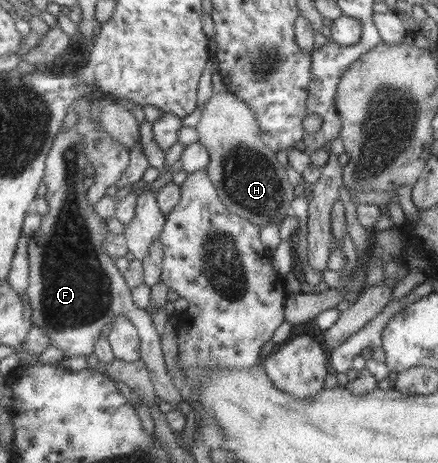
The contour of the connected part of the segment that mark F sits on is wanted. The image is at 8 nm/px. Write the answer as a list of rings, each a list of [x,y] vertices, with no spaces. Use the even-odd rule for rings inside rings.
[[[76,126],[65,127],[54,141],[54,145],[48,155],[45,169],[47,193],[44,196],[49,205],[49,212],[42,218],[41,225],[29,240],[28,252],[30,252],[30,287],[27,295],[34,307],[34,326],[42,327],[48,337],[52,339],[52,345],[58,347],[64,358],[76,357],[76,355],[92,355],[96,350],[96,343],[102,335],[102,327],[108,325],[118,316],[124,315],[132,323],[136,324],[142,343],[142,360],[150,373],[150,379],[155,387],[157,398],[162,399],[172,406],[174,411],[180,410],[180,403],[184,401],[180,389],[174,385],[166,355],[162,353],[162,337],[158,330],[154,329],[154,320],[149,310],[142,309],[133,300],[133,289],[122,276],[123,272],[116,267],[115,259],[106,251],[105,239],[108,237],[109,226],[95,210],[95,206],[89,201],[89,188],[84,185],[86,181],[86,167],[90,165],[86,157],[84,139],[78,133]]]

